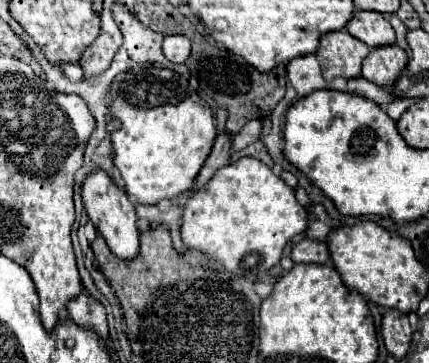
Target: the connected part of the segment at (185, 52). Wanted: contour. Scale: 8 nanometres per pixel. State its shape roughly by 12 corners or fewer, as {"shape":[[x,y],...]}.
{"shape":[[181,34],[165,36],[163,54],[181,64],[189,58],[191,42]]}

